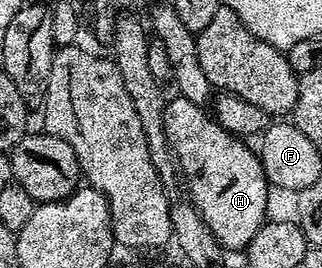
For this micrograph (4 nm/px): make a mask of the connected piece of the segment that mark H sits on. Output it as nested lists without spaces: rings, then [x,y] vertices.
[[[177,95],[174,96],[173,101],[170,100],[165,107],[165,134],[169,140],[169,148],[173,151],[173,156],[177,162],[177,168],[179,170],[180,180],[185,181],[185,189],[189,192],[187,197],[188,204],[192,205],[196,209],[197,214],[200,215],[207,223],[207,227],[216,235],[218,241],[226,250],[229,249],[241,249],[244,250],[251,243],[251,239],[257,234],[257,230],[261,228],[263,222],[266,220],[267,214],[265,214],[265,208],[269,205],[269,189],[271,190],[271,182],[265,177],[265,169],[261,165],[260,156],[256,152],[253,153],[248,149],[246,142],[240,137],[233,136],[232,133],[228,133],[222,125],[218,124],[216,120],[208,112],[202,109],[202,106],[191,103],[186,97]]]

